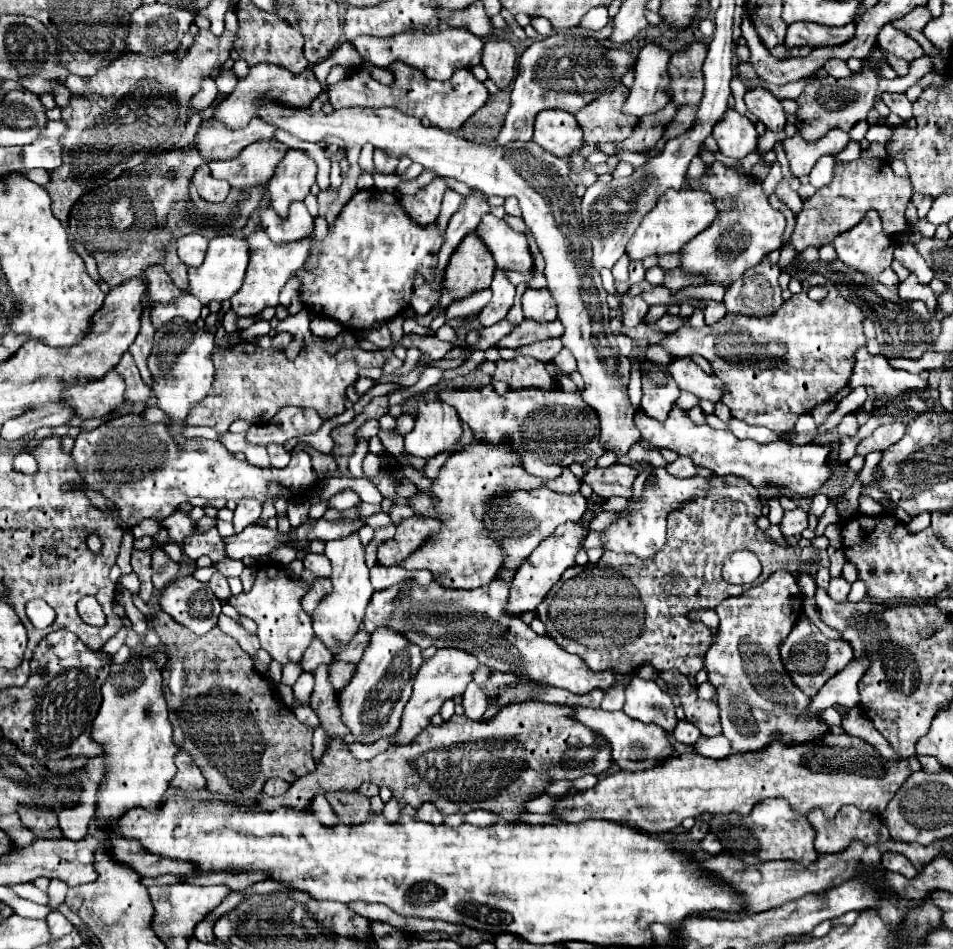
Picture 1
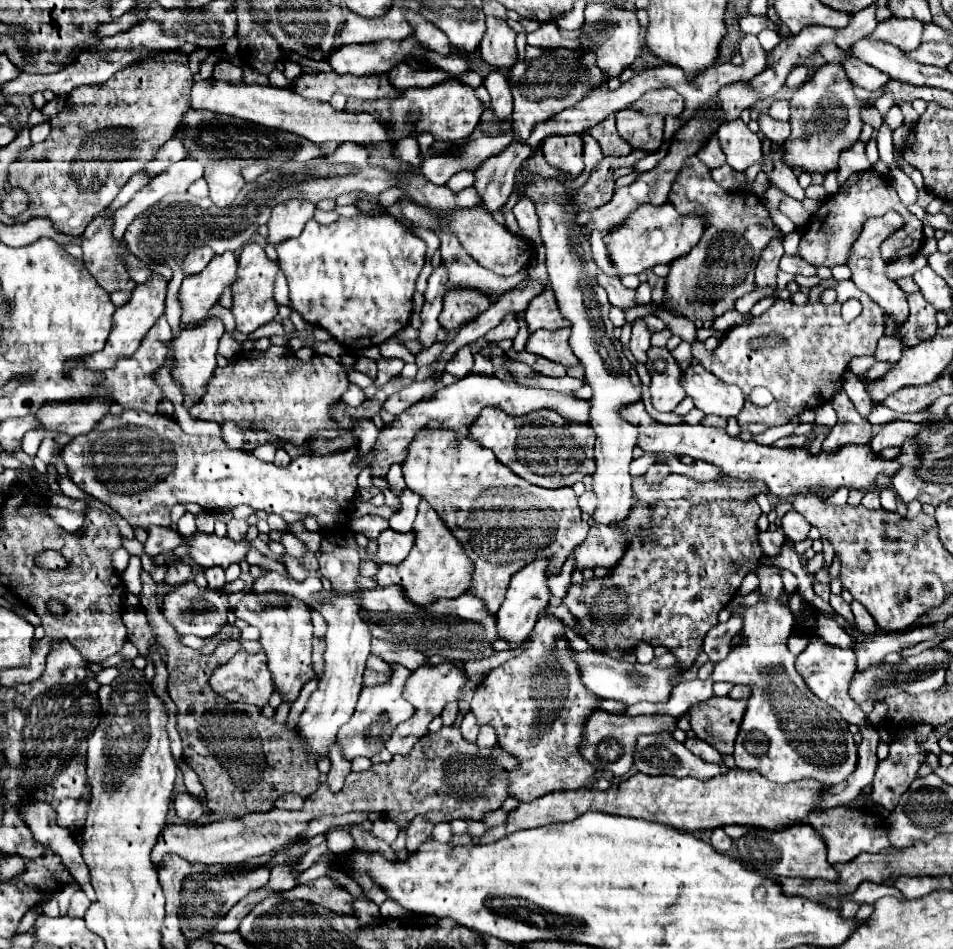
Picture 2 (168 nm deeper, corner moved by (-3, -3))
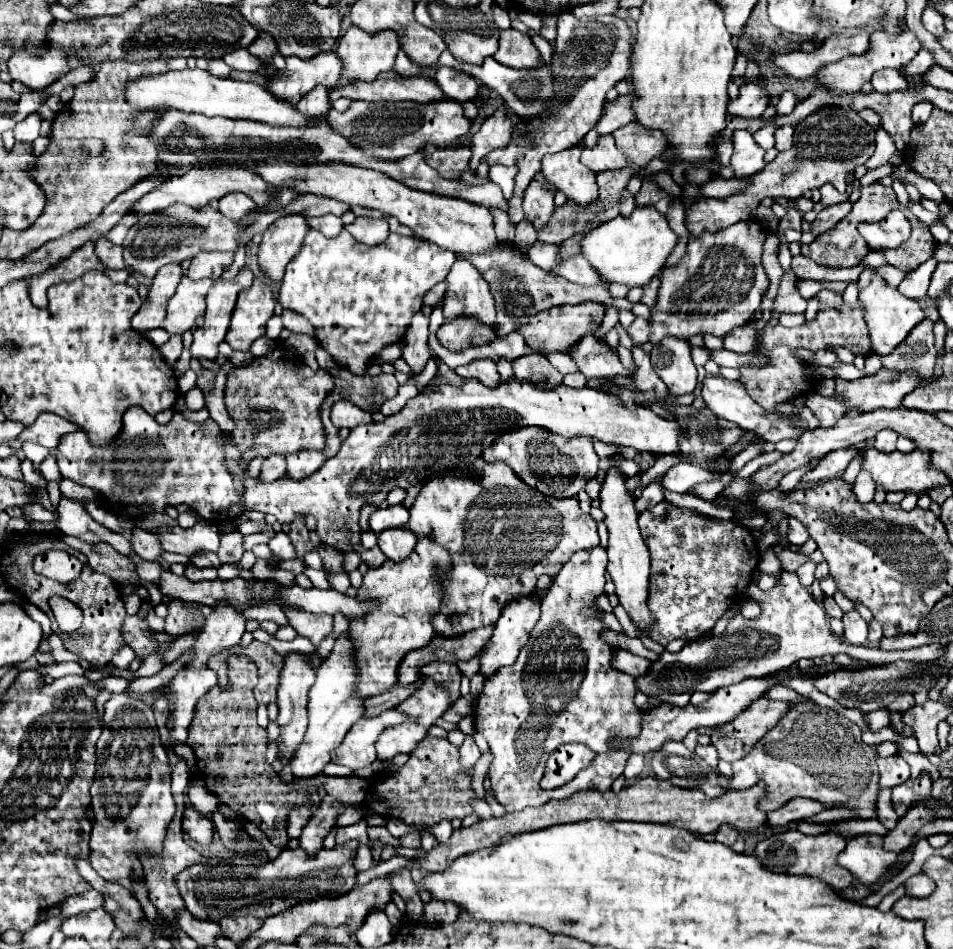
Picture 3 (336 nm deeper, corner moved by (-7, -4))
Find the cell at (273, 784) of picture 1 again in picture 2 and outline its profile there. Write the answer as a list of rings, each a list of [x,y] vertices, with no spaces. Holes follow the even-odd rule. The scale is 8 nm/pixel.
[[[286,793],[286,795],[276,799],[276,807],[280,807],[280,809],[296,811],[296,809],[300,809],[300,805],[304,805],[304,799],[300,795],[294,795],[294,793]]]

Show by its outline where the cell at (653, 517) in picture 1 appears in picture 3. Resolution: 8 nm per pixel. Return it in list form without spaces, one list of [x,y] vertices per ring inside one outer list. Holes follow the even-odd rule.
[[[596,546],[588,550],[576,552],[562,566],[560,574],[554,578],[552,586],[542,596],[542,616],[536,628],[530,632],[528,644],[520,650],[520,658],[508,666],[500,668],[500,672],[492,674],[484,682],[484,690],[476,702],[474,726],[486,738],[494,760],[490,764],[490,782],[494,798],[506,808],[506,812],[524,810],[526,806],[540,806],[552,798],[562,800],[572,796],[578,790],[610,790],[612,782],[624,772],[624,764],[628,760],[628,752],[612,750],[608,746],[610,738],[632,738],[640,732],[640,708],[634,706],[634,678],[612,668],[612,646],[602,642],[598,636],[604,630],[600,620],[590,618],[598,608],[594,606],[594,598],[604,594],[604,574],[606,574],[606,548]],[[562,742],[580,742],[596,752],[594,760],[588,768],[576,774],[576,778],[562,788],[558,794],[550,794],[540,786],[544,766],[548,754],[554,752]]]

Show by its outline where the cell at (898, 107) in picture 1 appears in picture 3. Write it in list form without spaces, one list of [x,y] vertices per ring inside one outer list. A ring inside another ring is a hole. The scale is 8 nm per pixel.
[[[880,128],[880,130],[876,130],[876,152],[866,162],[866,166],[868,168],[878,168],[882,164],[888,164],[888,160],[894,152],[896,152],[896,146],[894,146],[890,134],[884,128]]]

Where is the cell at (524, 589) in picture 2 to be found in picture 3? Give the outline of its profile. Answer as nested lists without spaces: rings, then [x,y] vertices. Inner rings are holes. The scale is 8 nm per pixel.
[[[530,594],[530,596],[516,596],[516,598],[508,600],[508,604],[502,608],[500,620],[494,626],[492,638],[486,644],[486,652],[480,656],[480,672],[484,676],[490,676],[500,666],[514,664],[518,654],[520,654],[520,650],[528,642],[528,636],[530,636],[530,632],[532,632],[532,628],[536,626],[538,620],[540,620],[540,600],[534,594]]]

